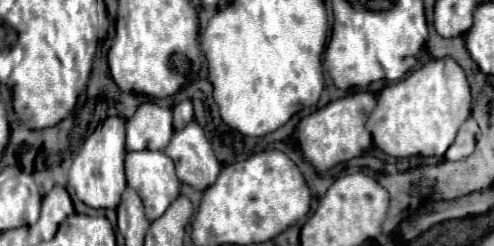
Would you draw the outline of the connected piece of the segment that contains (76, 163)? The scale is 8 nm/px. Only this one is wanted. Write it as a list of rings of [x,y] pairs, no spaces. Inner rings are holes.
[[[117,116],[106,118],[74,154],[72,168],[68,172],[68,184],[76,190],[76,196],[90,208],[116,208],[126,188],[124,124],[126,124],[124,118]]]

